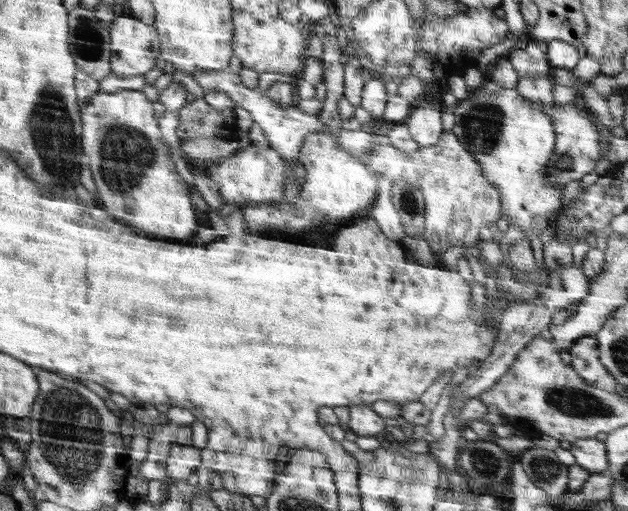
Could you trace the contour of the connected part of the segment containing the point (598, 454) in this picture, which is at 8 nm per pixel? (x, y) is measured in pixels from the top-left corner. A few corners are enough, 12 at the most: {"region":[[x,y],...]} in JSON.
{"region":[[575,441],[570,451],[578,466],[607,473],[603,441]]}

